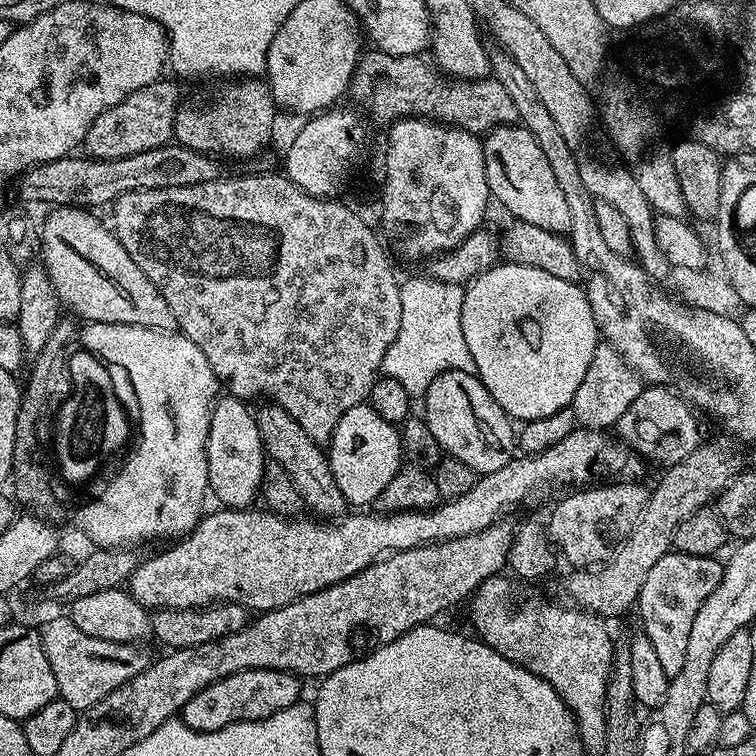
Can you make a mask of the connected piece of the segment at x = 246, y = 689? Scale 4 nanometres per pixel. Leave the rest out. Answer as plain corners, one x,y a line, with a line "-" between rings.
242,670
206,686
206,690
198,690
190,702
186,702
182,719
186,726
199,732
222,730
238,722
250,722
270,718
270,714
278,714
278,710
286,710
286,706
294,706
301,699
301,677
295,672
270,670

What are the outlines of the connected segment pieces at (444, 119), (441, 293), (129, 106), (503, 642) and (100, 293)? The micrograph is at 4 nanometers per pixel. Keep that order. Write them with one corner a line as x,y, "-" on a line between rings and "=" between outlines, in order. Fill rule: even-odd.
375,50
365,51
353,72
350,96
358,103
365,104
369,114
381,120
384,126
409,116
418,116
467,132
487,134
497,124
510,124
516,120
514,98
506,94
506,86
502,86
502,82
495,78
449,78
423,55
395,56
=
421,274
401,283
400,297
402,324
398,326
398,336
390,350
386,350
383,375
402,382
409,396
420,398
438,374
450,370
472,372
474,358
470,358
470,346
466,346
466,334
462,334
464,288
454,282
442,282
=
161,78
142,90
134,90
134,94
118,102
118,106
110,106
98,114
84,139
87,155
94,160
117,160
169,143
175,131
176,110
182,97
179,88
167,80
=
501,574
486,578
476,587
467,605
472,615
471,631
486,646
502,654
502,658
520,664
530,670
530,674
546,681
572,711
585,753
603,753
606,746
606,686
614,655
612,636
604,625
607,623
594,612
586,612
579,606
567,608
552,600
524,600
515,604
511,582
507,575
=
56,206
49,212
38,232
38,252
44,255
42,267
65,309
73,308
84,322
176,328
174,314
158,286
138,270
138,262
126,254
126,246
92,213
95,211
84,206

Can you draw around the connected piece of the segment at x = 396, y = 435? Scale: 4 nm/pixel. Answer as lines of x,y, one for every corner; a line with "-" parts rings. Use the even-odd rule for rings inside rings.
367,402
354,406
342,414
332,439
326,445
328,465
349,505
368,506
379,501
382,490
402,467
401,433
397,425
386,422

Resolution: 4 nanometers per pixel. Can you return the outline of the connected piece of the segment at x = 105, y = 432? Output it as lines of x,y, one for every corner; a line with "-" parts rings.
83,350
73,351
68,361
68,374
72,380
72,393
56,412
56,456
63,476
70,482
88,479
102,460
116,451
128,436
128,420
116,396
109,367
99,357

